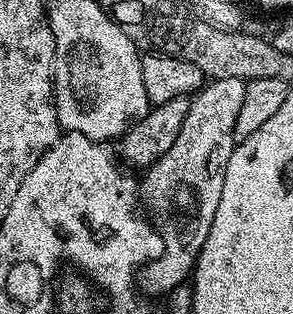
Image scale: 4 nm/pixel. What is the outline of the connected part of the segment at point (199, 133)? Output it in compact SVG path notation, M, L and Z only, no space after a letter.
M236 77L209 80L191 98L188 117L184 117L184 125L180 125L180 133L176 133L176 141L172 141L168 151L158 160L145 168L143 179L140 179L140 207L145 218L149 219L158 232L160 250L158 255L141 268L136 275L136 283L141 294L169 296L176 285L187 282L198 260L200 249L212 229L212 217L216 217L216 209L220 209L220 193L224 193L224 173L228 169L228 157L232 157L236 140L234 126L240 113L240 105L244 102L244 89L247 80Z

